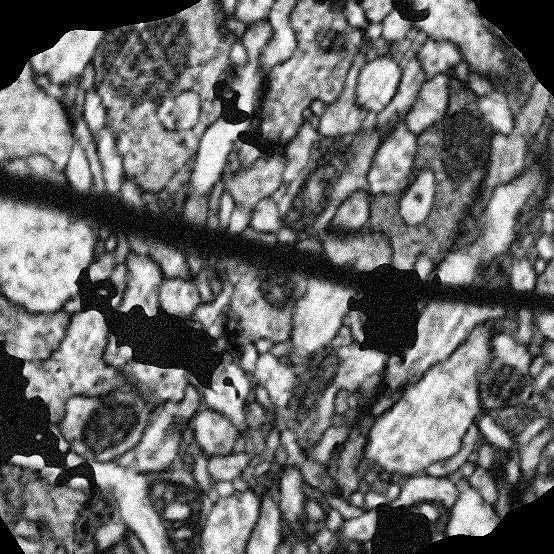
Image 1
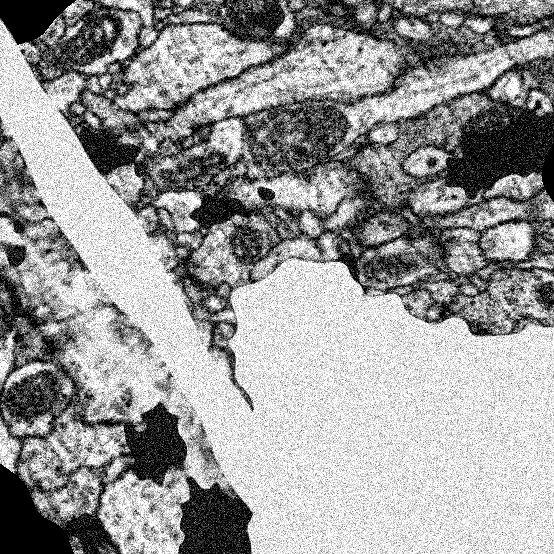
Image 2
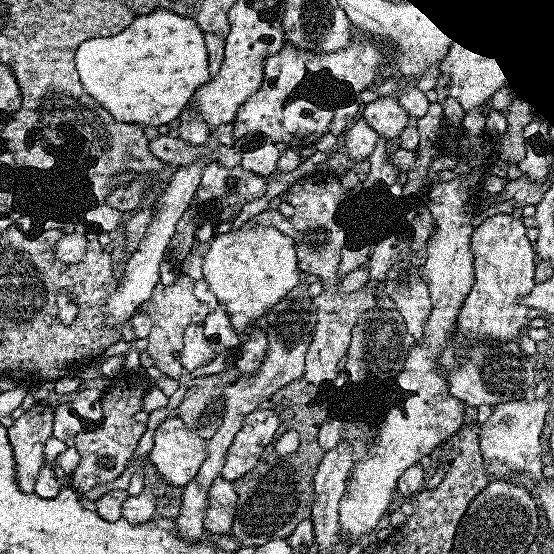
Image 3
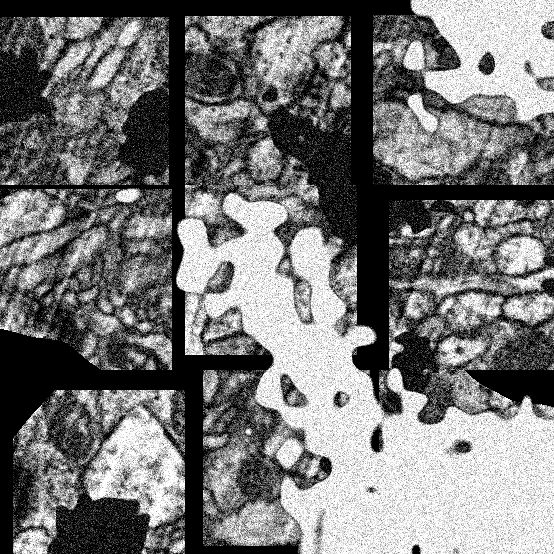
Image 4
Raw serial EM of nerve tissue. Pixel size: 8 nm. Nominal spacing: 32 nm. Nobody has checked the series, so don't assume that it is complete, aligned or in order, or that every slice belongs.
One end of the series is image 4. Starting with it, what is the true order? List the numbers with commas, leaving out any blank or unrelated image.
4, 1, 2, 3

